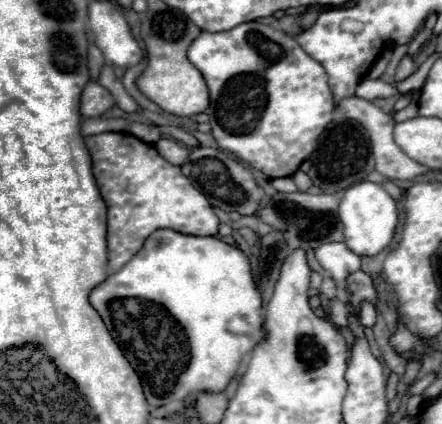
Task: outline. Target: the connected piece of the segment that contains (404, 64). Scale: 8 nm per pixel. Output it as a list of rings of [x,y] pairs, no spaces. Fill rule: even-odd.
[[[404,57],[402,61],[400,61],[400,65],[398,65],[398,71],[396,71],[396,81],[404,81],[408,75],[412,75],[412,67],[414,67],[414,63],[412,63],[412,57]]]

